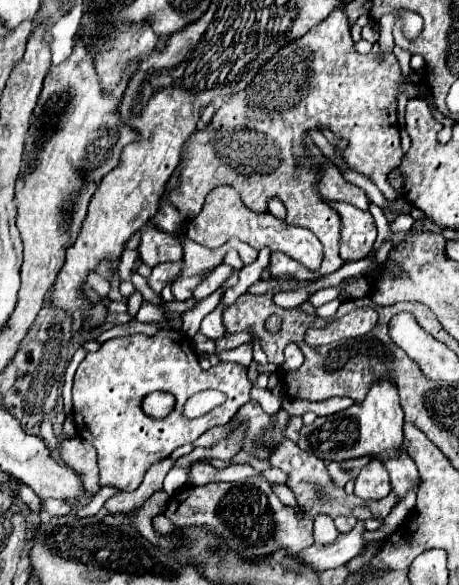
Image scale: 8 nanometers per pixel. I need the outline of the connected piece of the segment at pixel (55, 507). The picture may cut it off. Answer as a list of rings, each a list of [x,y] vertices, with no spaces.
[[[44,499],[42,501],[42,511],[46,511],[48,515],[70,515],[74,511],[74,507],[66,501],[58,501],[58,499]]]

